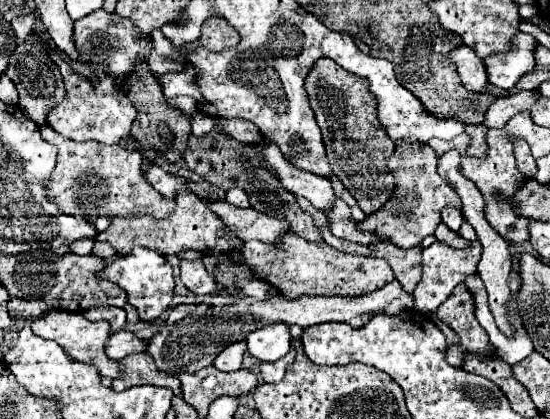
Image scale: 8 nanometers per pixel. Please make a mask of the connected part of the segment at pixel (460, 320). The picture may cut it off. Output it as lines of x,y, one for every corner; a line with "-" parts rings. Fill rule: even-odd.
457,284
451,296
439,308
435,312
437,318
451,326
459,336
459,342
447,346
447,362
451,366
461,368
467,354
481,358
495,356
495,348
491,346
485,330
475,318
473,294
463,284

